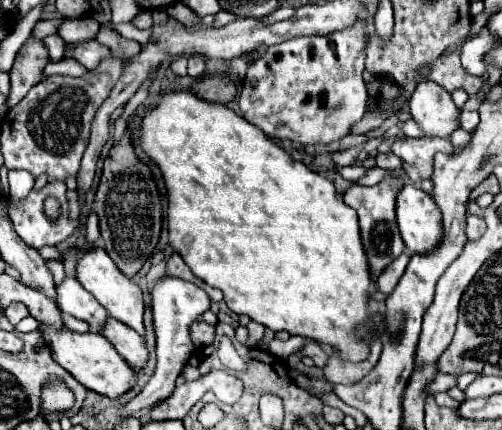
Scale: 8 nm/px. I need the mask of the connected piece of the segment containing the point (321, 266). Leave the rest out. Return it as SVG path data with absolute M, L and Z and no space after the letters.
M169 86L161 94L161 102L157 106L149 108L147 114L143 116L143 122L139 128L139 148L149 156L151 162L157 164L157 168L161 170L163 180L165 180L167 204L169 204L167 224L169 224L171 248L181 254L181 258L185 260L185 264L191 268L191 272L197 278L201 278L209 286L219 288L223 292L225 304L231 308L231 312L247 314L251 320L261 322L263 326L271 328L273 332L287 330L289 334L299 334L303 338L311 338L321 344L329 344L331 348L339 350L345 360L351 360L351 362L357 362L359 358L367 356L369 346L355 334L355 326L367 324L371 318L367 304L369 304L369 290L371 290L373 282L369 278L367 258L365 258L365 250L363 250L361 238L359 238L357 212L353 208L345 206L345 202L337 196L337 190L331 184L331 180L309 170L303 162L293 160L281 146L277 146L269 136L265 136L259 126L253 126L251 122L247 122L245 118L235 114L229 106L203 100L195 92L191 92L187 88L177 88L177 86Z

